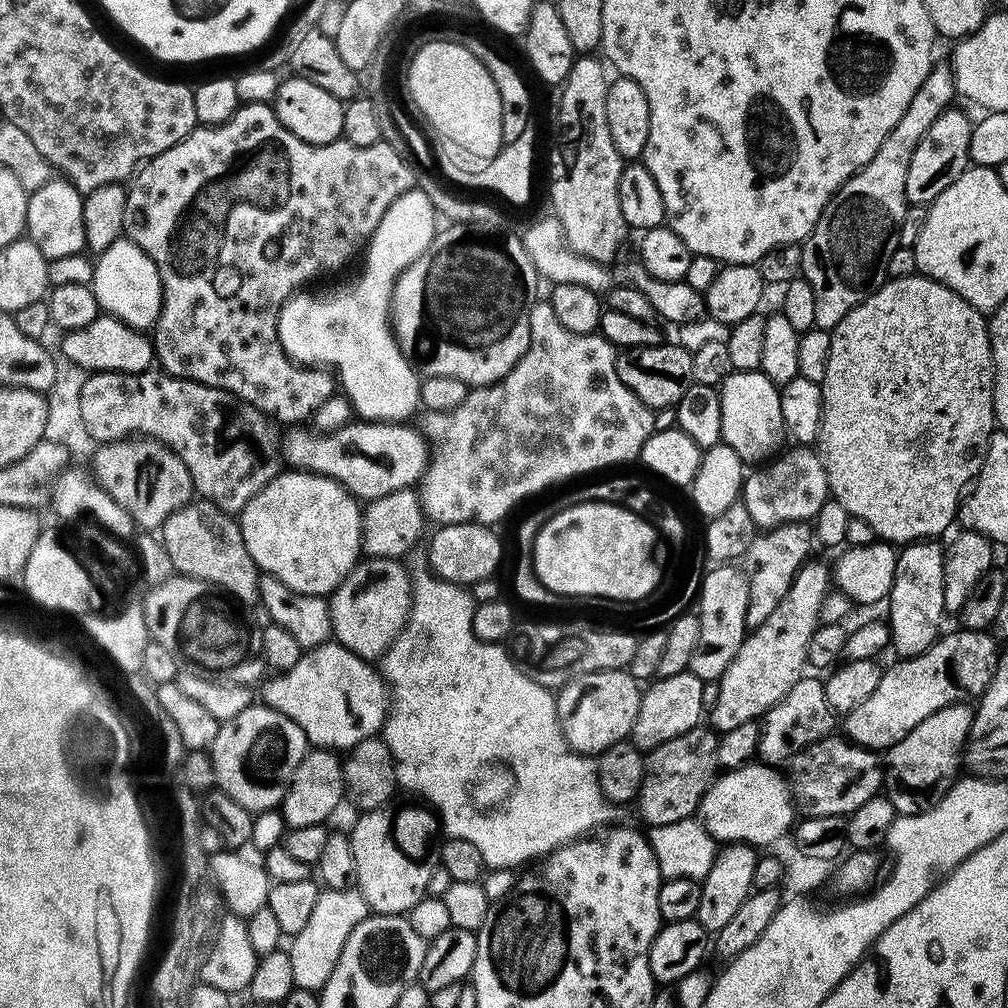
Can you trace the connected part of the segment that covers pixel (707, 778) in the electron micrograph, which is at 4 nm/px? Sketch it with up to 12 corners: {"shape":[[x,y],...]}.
{"shape":[[697,726],[647,753],[648,826],[699,813],[721,771],[720,736]]}

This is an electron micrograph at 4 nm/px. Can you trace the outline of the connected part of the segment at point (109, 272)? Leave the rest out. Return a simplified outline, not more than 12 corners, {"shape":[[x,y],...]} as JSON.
{"shape":[[135,242],[99,253],[90,287],[101,309],[151,329],[164,297]]}

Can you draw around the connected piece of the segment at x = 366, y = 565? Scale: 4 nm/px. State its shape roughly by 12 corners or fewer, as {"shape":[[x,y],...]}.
{"shape":[[361,559],[328,600],[335,643],[379,661],[412,613],[400,560]]}

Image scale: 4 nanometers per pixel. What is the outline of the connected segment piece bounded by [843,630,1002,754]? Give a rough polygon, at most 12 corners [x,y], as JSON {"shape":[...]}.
{"shape":[[945,631],[885,667],[843,735],[884,754],[930,714],[979,701],[1002,652]]}

